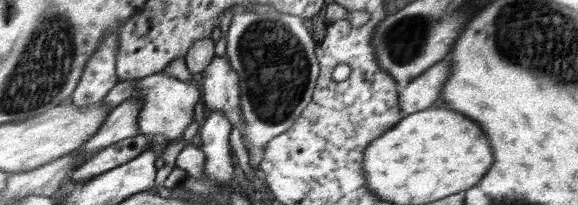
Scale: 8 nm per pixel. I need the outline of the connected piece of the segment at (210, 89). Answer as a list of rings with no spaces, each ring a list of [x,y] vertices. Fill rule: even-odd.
[[[215,56],[203,73],[203,103],[207,110],[221,110],[233,127],[243,127],[239,105],[239,76],[226,56]]]

